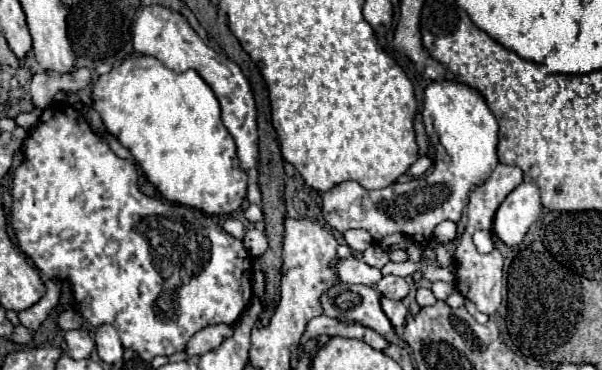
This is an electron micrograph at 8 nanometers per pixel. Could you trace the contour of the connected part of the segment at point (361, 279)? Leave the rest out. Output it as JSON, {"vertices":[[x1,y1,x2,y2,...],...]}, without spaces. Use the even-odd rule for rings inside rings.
{"vertices":[[356,257,352,259,344,259,336,263,336,271,342,283,364,283,364,285,372,285,376,279,376,283,382,279,382,273,362,261,358,261]]}

